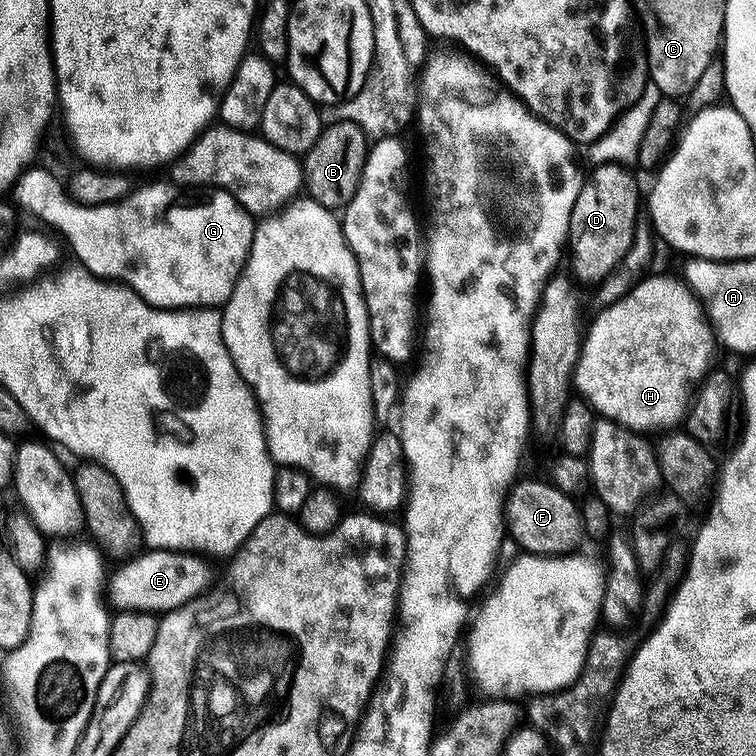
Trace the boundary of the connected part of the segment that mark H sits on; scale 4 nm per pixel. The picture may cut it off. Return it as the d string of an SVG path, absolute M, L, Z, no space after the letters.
M645 275L621 300L602 309L596 321L587 325L574 369L575 391L591 404L593 413L641 434L667 433L687 417L694 399L692 384L699 385L713 371L712 359L718 349L718 337L700 297L679 275L670 275Z

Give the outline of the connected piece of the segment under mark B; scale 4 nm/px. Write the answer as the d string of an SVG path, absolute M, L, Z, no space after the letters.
M338 120L321 131L320 137L302 157L302 184L307 195L317 200L323 208L343 209L358 190L360 175L368 157L369 137L354 122Z

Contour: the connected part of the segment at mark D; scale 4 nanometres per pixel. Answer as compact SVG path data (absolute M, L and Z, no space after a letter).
M602 163L592 168L592 176L585 179L582 190L578 194L578 202L574 202L574 210L570 214L570 226L568 227L567 247L572 248L572 272L571 275L577 281L584 284L600 284L612 271L623 265L624 257L633 246L635 232L638 225L636 207L641 207L642 197L636 188L635 175L623 163Z

